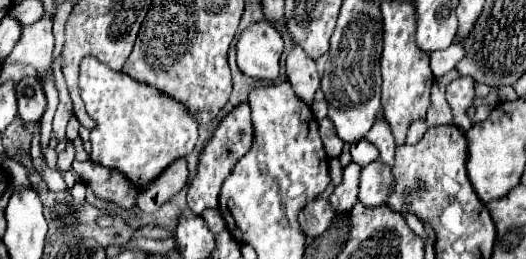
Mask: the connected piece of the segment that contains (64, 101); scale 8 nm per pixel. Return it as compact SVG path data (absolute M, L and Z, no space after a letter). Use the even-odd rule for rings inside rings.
M61 55L54 63L54 77L59 93L59 105L54 115L52 132L56 135L57 140L62 142L66 140L66 126L69 119L73 116L73 104L61 71Z

